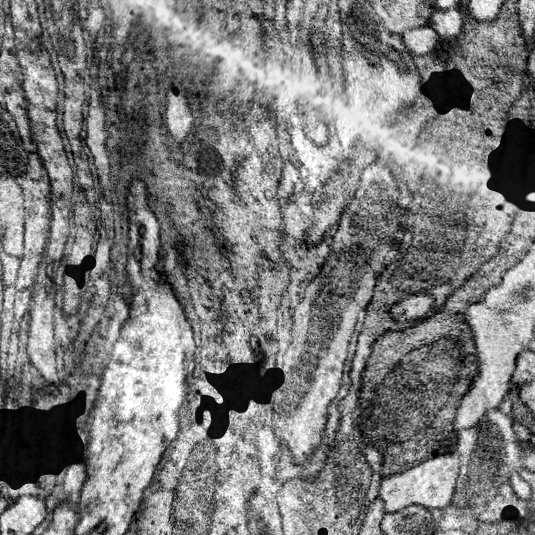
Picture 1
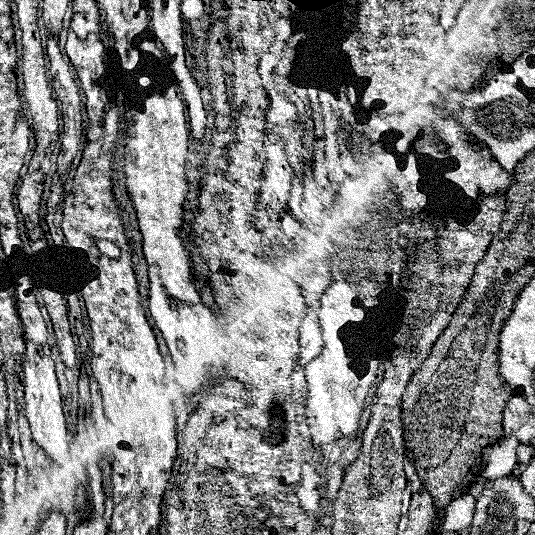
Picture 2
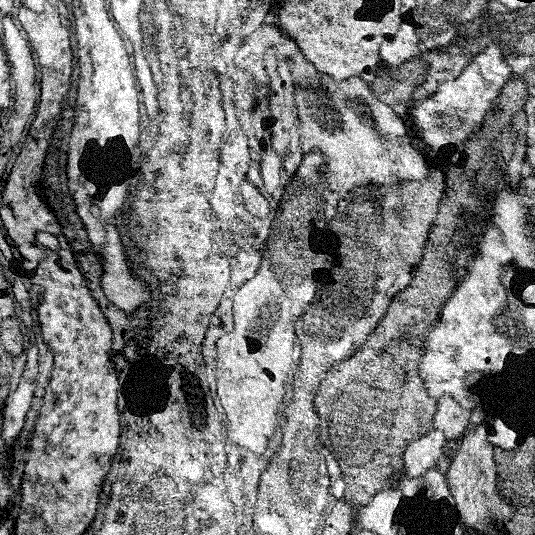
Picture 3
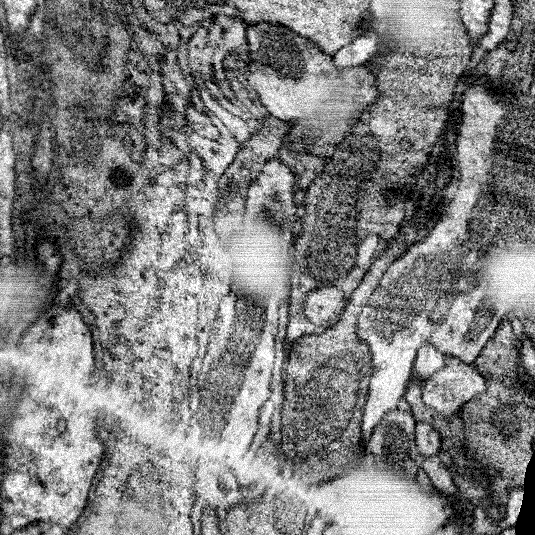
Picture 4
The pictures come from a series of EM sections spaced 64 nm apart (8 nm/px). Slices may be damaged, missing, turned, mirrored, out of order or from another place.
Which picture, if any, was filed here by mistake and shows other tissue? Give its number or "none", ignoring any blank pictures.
none

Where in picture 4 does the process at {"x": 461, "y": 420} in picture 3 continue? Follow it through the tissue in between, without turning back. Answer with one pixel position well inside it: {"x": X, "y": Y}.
{"x": 428, "y": 361}

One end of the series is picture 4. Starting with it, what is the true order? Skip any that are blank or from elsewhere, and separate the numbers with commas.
4, 1, 3, 2

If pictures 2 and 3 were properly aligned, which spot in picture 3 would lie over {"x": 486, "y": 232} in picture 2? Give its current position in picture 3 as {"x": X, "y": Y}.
{"x": 416, "y": 229}

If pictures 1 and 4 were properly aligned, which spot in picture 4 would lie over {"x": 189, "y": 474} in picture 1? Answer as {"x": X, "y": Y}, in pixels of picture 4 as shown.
{"x": 134, "y": 490}

